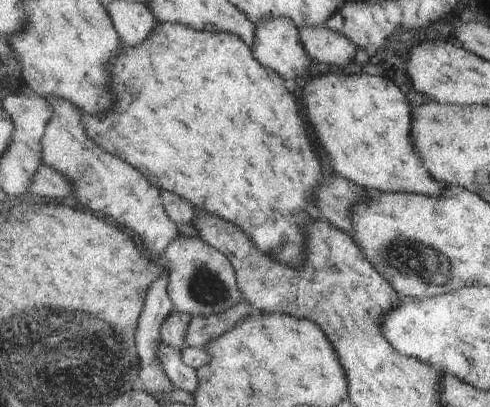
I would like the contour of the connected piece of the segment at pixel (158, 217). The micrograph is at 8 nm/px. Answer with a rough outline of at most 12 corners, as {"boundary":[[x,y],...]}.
{"boundary":[[67,99],[43,163],[69,177],[73,197],[165,254],[179,229],[162,192],[90,137]]}

